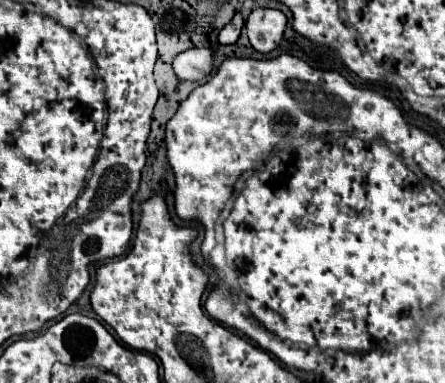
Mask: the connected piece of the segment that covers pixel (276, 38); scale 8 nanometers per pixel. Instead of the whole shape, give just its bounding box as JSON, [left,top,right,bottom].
[246,7,286,53]

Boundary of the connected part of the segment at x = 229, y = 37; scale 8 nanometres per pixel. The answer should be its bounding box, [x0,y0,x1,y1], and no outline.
[218,13,244,45]

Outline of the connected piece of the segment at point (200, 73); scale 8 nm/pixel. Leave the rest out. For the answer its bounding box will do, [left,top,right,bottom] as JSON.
[172,49,212,81]

